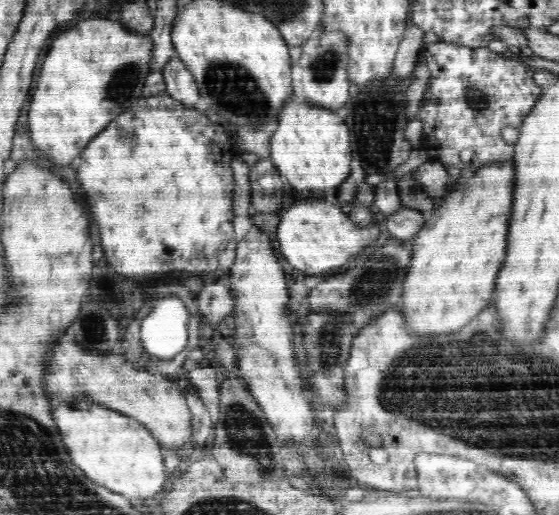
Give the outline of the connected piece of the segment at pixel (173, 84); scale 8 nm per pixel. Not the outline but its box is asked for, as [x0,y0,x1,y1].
[163,55,200,108]

